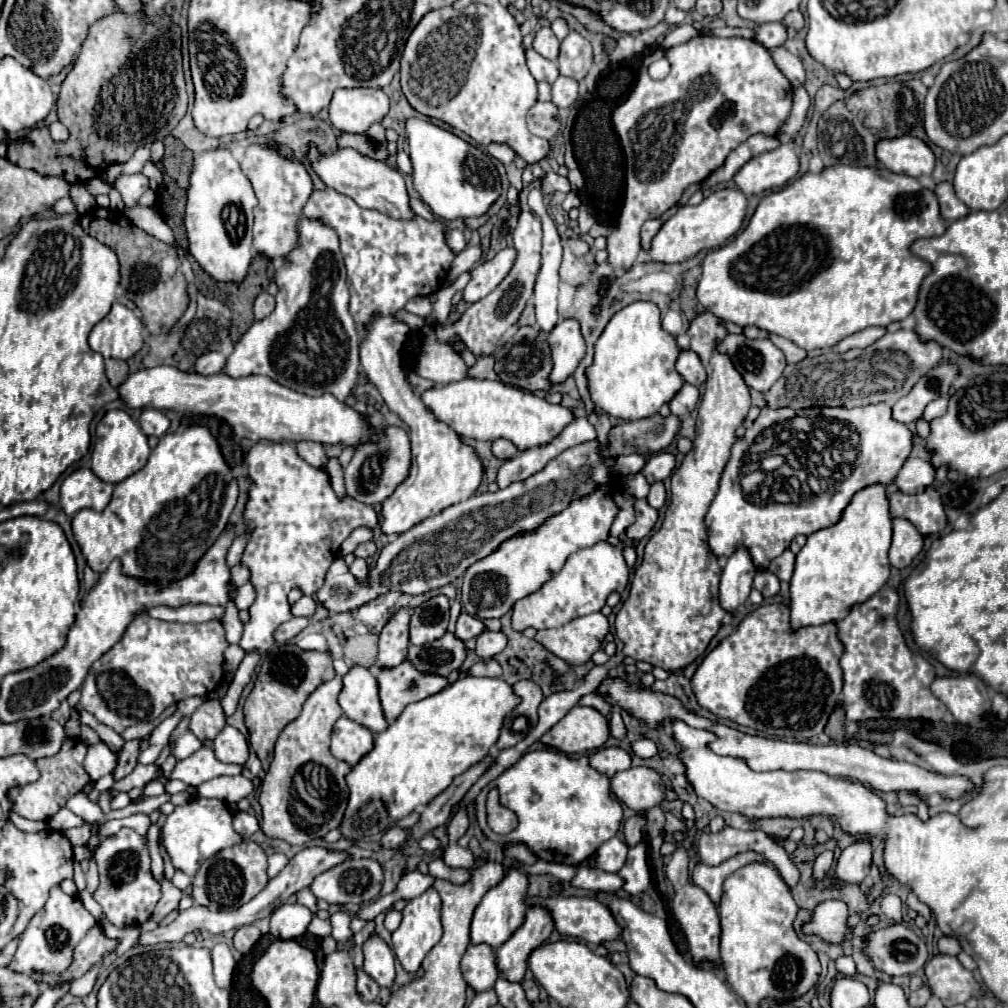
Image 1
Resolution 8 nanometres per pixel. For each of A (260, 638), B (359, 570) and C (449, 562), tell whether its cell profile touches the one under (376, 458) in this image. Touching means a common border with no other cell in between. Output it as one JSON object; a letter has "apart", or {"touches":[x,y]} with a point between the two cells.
{"A":{"touches":[358,500]},"B":"apart","C":"apart"}

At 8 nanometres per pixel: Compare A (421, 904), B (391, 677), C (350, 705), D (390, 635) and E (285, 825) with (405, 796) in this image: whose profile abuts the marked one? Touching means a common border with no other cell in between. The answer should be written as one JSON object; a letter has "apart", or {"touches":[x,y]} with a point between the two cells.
{"A":"apart","B":{"touches":[416,701]},"C":{"touches":[381,730]},"D":"apart","E":{"touches":[347,797]}}

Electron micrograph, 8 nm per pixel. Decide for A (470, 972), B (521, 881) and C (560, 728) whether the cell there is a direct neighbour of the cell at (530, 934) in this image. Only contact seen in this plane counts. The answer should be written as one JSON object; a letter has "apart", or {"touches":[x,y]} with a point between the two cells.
{"A":{"touches":[496,963]},"B":{"touches":[515,930]},"C":"apart"}

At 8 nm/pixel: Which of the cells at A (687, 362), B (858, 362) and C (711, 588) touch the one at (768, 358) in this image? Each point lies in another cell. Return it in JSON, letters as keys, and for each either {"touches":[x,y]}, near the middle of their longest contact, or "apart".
{"A":"apart","B":{"touches":[778,379]},"C":{"touches":[732,361]}}

